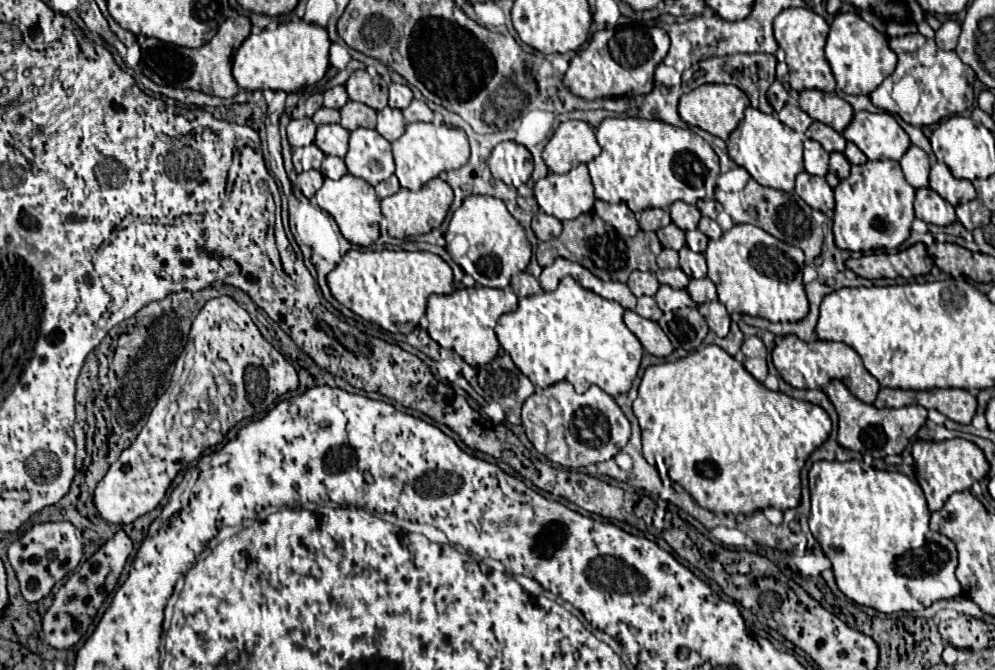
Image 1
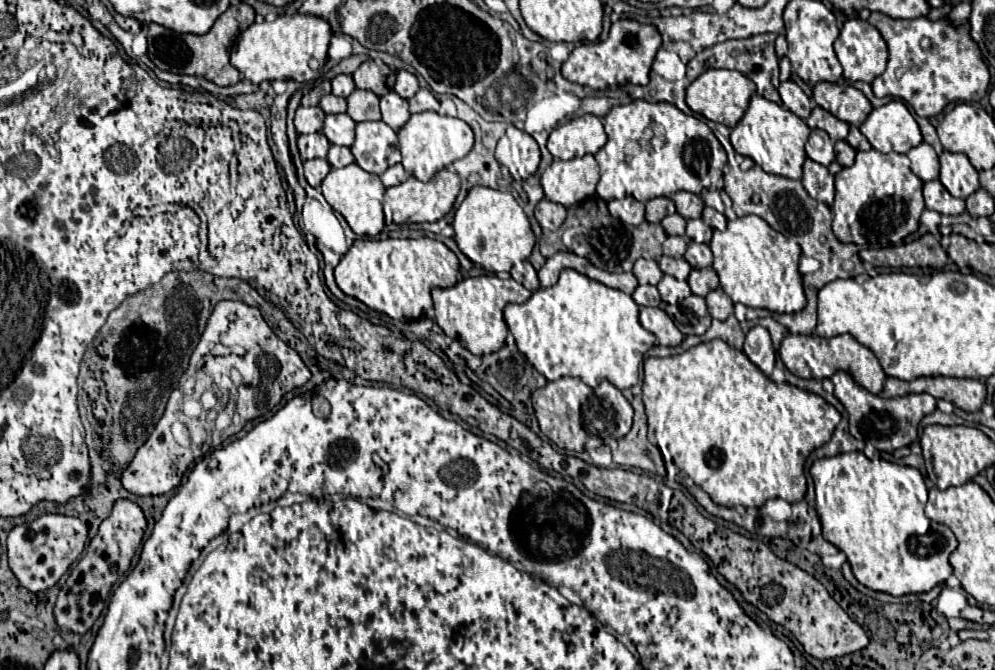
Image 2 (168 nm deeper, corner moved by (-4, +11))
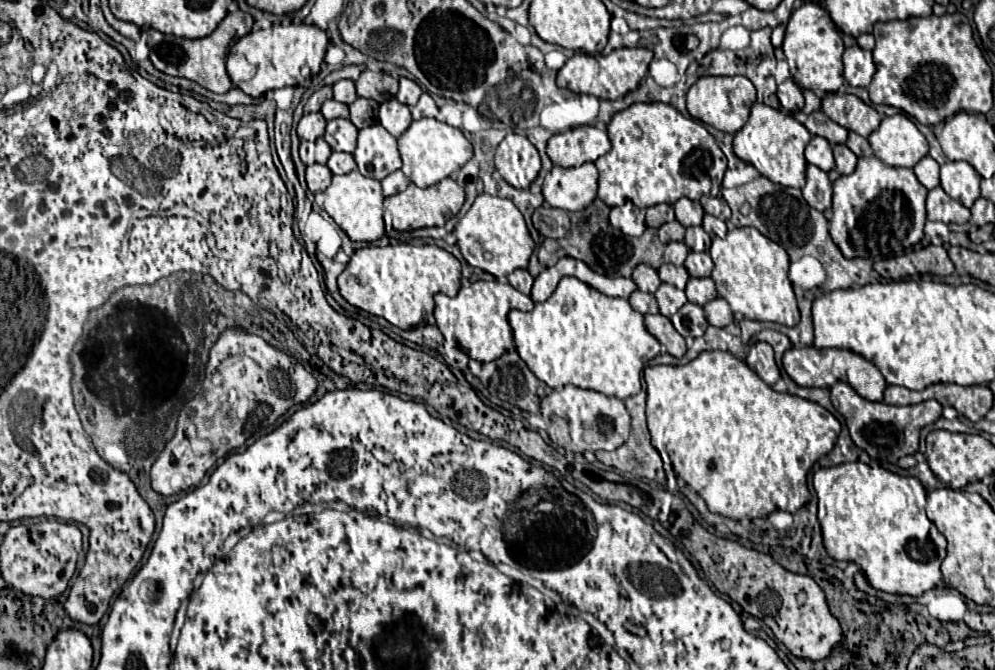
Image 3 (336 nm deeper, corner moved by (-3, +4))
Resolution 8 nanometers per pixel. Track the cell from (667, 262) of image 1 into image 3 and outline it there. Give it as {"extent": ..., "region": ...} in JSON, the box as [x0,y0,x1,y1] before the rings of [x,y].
{"extent":[665,241,689,265],"region":[[[671,241],[671,243],[667,243],[667,247],[665,247],[665,263],[683,265],[683,261],[685,261],[687,253],[689,253],[689,249],[685,247],[685,243]]]}

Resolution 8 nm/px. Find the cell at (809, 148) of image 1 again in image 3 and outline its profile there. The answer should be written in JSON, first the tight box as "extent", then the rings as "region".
{"extent":[805,137,835,171],"region":[[[813,137],[809,141],[809,145],[805,149],[805,159],[807,159],[807,163],[817,165],[823,171],[831,171],[835,167],[831,145],[823,137]]]}

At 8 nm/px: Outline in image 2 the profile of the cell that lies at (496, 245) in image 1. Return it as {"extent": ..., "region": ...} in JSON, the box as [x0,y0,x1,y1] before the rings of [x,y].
{"extent":[454,186,536,272],"region":[[[474,186],[454,216],[454,240],[462,254],[490,272],[508,272],[516,260],[526,260],[536,244],[530,222],[510,192]]]}

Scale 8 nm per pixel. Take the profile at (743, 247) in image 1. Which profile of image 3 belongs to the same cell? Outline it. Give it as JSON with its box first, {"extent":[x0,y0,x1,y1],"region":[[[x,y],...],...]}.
{"extent":[709,227,801,327],"region":[[[737,227],[729,231],[725,239],[715,237],[709,255],[715,263],[711,277],[717,285],[717,293],[731,305],[735,313],[741,313],[745,319],[775,321],[787,327],[799,323],[801,315],[797,297],[791,281],[787,279],[787,267],[791,261],[783,247],[761,235],[755,227]]]}

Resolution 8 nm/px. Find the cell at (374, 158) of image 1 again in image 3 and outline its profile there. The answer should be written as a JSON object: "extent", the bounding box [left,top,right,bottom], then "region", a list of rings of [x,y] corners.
{"extent":[353,125,401,181],"region":[[[371,125],[359,131],[357,149],[353,151],[359,173],[381,181],[389,173],[401,169],[397,139],[381,125]]]}

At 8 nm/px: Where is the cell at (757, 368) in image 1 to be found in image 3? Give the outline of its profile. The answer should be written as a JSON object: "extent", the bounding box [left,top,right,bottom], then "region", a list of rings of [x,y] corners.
{"extent":[747,341,781,385],"region":[[[757,341],[749,347],[749,353],[747,353],[747,365],[767,383],[767,385],[773,385],[781,373],[779,373],[779,367],[773,359],[773,349],[769,343],[765,341]]]}

